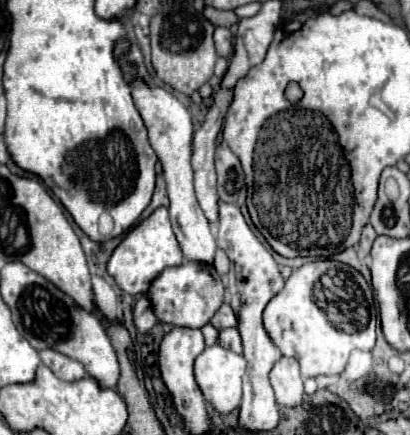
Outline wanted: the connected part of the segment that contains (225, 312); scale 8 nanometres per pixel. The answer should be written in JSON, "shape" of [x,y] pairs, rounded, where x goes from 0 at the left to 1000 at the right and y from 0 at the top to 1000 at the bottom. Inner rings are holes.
{"shape":[[[544,699],[534,708],[534,717],[520,726],[515,745],[529,754],[529,759],[544,759],[544,754],[559,754],[559,749],[578,749],[578,731],[573,731],[573,717],[559,699]]]}

